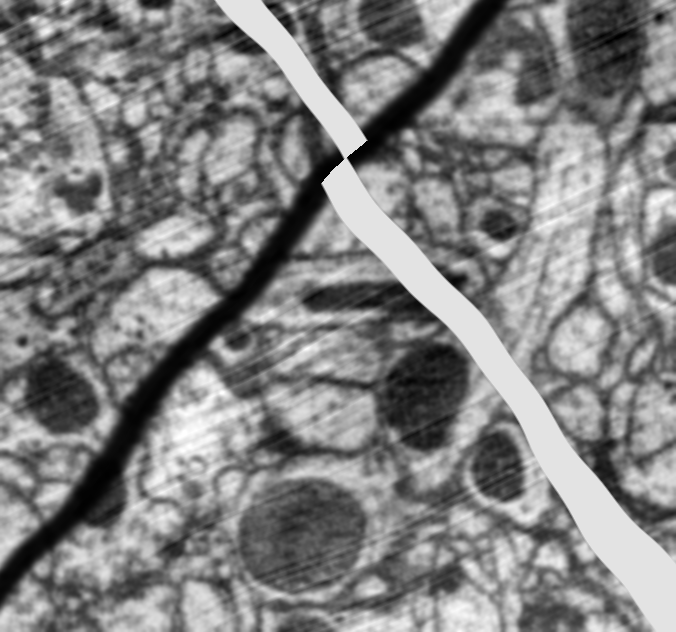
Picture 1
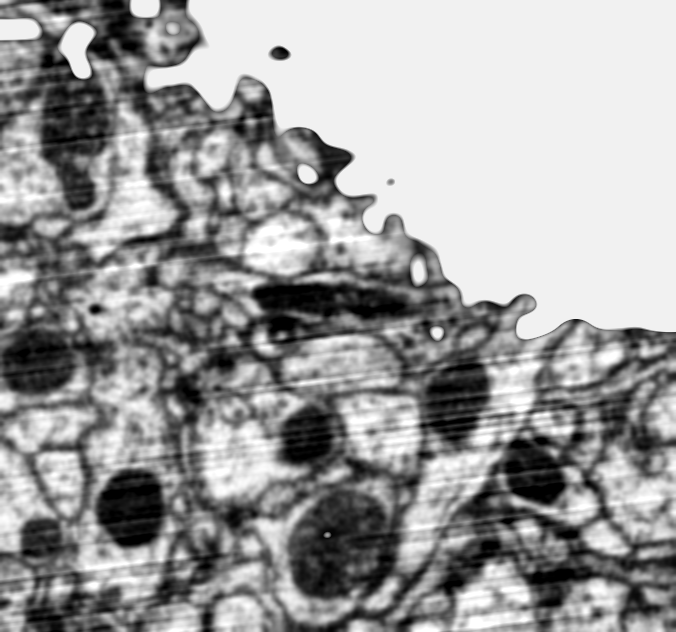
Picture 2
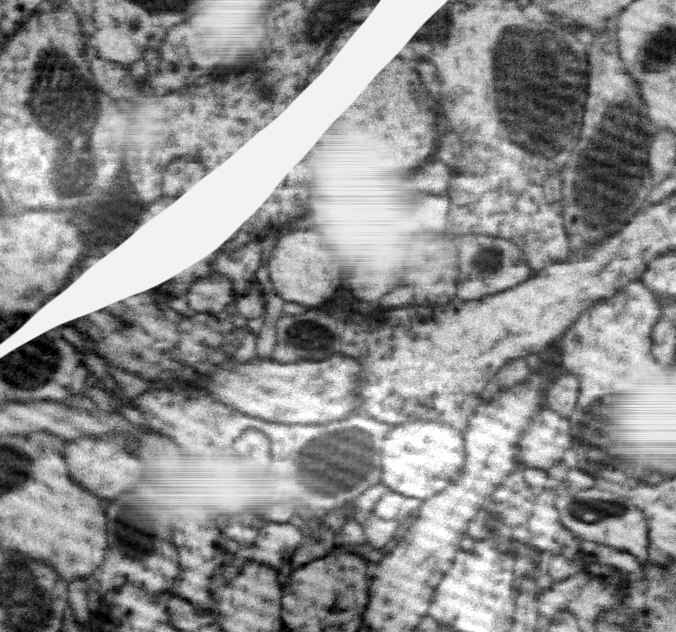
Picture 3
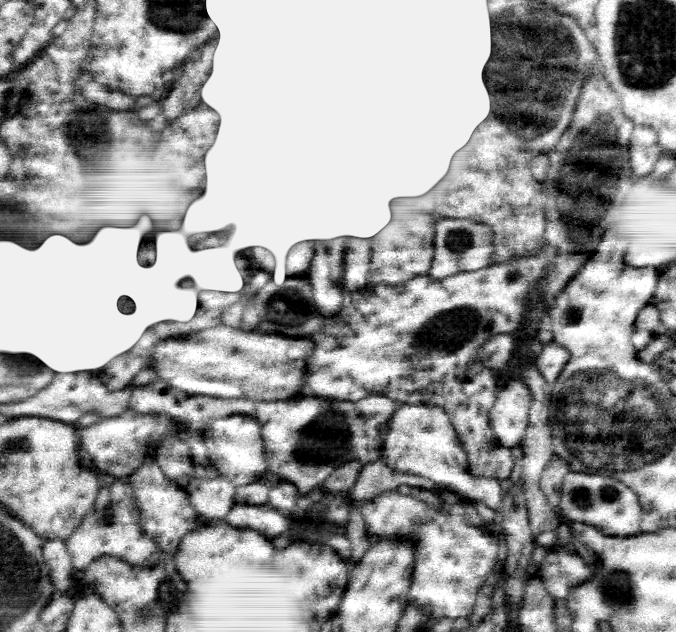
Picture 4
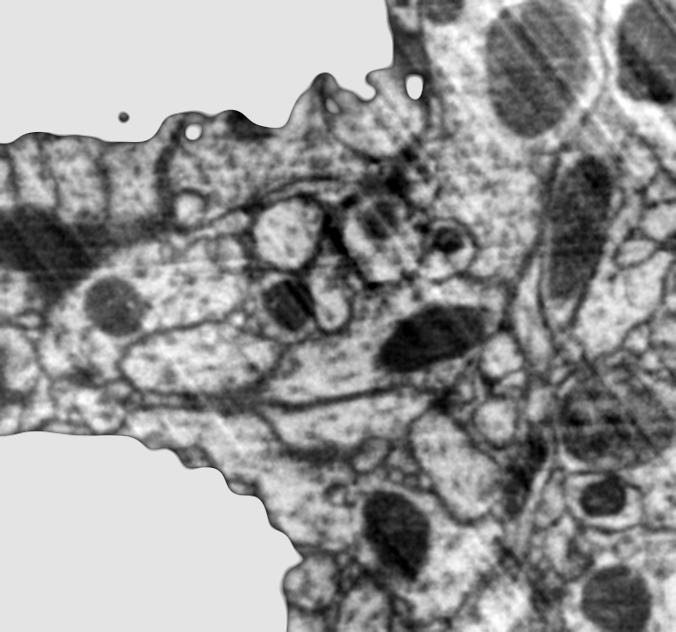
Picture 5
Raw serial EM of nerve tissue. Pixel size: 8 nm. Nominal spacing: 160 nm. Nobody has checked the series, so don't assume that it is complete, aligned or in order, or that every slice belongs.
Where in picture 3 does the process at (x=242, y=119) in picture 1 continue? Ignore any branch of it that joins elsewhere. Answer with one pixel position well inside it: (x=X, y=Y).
(x=185, y=176)

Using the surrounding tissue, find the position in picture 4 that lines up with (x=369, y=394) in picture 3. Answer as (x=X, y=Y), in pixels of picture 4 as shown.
(x=349, y=371)

